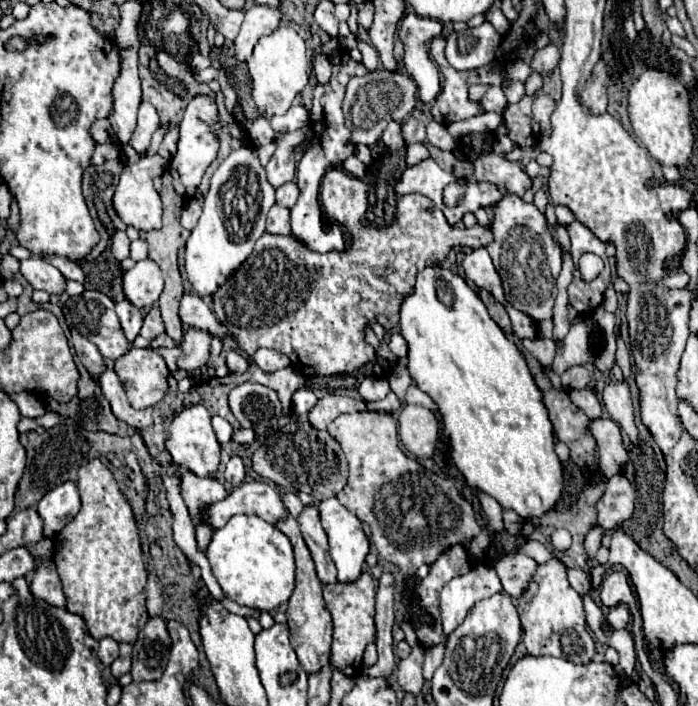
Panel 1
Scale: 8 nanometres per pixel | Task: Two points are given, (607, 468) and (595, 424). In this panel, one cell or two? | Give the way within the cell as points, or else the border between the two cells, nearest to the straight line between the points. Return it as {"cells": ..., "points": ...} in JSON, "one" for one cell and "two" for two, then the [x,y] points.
{"cells":"one","points":[[604,446]]}

